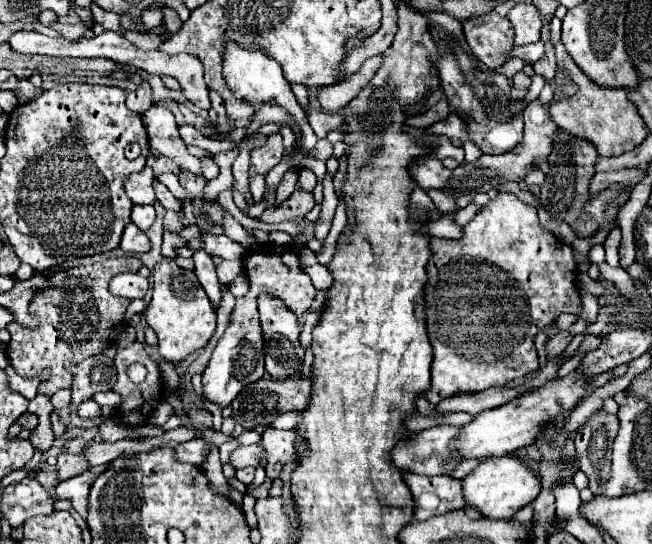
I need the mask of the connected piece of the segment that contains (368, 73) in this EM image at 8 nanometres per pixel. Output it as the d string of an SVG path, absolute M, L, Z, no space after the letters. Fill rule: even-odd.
M374 56L372 60L364 62L358 76L352 76L348 82L342 82L342 84L332 84L332 86L326 86L326 88L320 88L318 90L318 102L322 108L328 108L328 110L336 110L340 112L352 98L356 98L356 94L370 82L370 78L374 76L374 72L378 70L382 62L382 56Z

